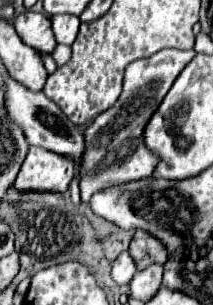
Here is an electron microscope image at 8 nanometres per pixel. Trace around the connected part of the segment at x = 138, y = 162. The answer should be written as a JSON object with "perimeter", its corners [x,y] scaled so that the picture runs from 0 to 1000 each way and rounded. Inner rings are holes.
{"perimeter":[[[770,157],[761,170],[732,170],[704,190],[638,197],[592,216],[582,295],[554,334],[516,361],[451,380],[432,407],[413,407],[413,420],[394,426],[404,485],[376,525],[376,577],[366,577],[390,666],[413,666],[432,636],[479,630],[488,616],[714,577],[742,518],[667,472],[667,420],[685,413],[685,393],[704,393],[704,380],[779,315],[836,243],[883,216],[883,203],[911,184],[920,184],[911,164]]]}

